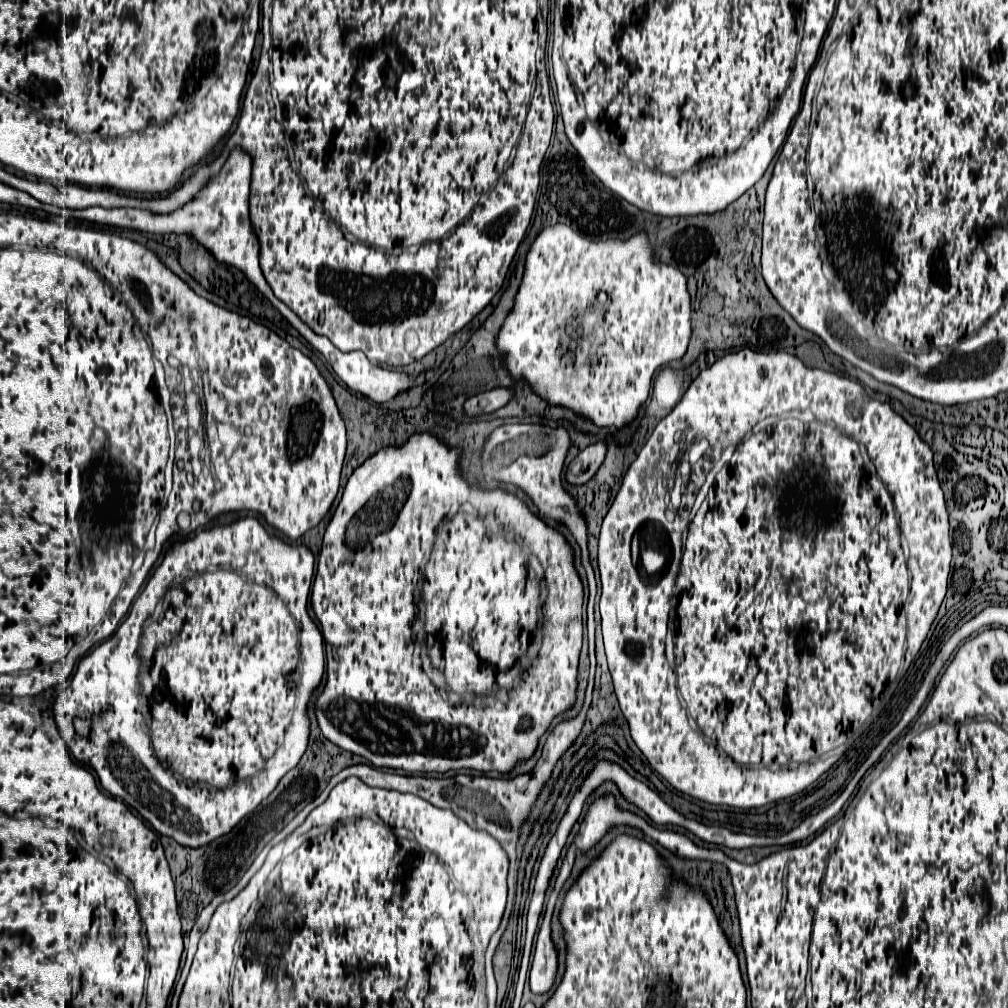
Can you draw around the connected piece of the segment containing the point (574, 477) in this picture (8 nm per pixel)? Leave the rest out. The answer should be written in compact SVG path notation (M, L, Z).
M598 440L596 444L590 444L588 448L584 448L572 460L572 464L566 472L566 480L572 484L588 482L596 474L596 470L602 466L602 462L606 458L606 448L608 448L608 440Z

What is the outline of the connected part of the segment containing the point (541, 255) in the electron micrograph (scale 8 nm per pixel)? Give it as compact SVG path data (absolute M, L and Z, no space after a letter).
M557 223L543 229L531 245L526 257L523 278L515 297L514 307L508 313L506 322L502 324L496 346L504 354L504 364L510 370L510 374L514 378L526 378L530 382L532 390L538 396L542 396L544 400L548 400L550 404L566 406L566 408L590 418L596 426L622 428L630 420L636 418L640 406L646 402L650 378L654 376L654 372L662 364L666 364L670 360L680 360L686 354L688 340L690 340L690 312L692 312L690 310L690 294L686 290L684 274L674 266L666 266L662 262L652 260L652 248L650 248L644 232L632 236L628 242L622 242L622 240L600 240L596 242L586 238L584 234L572 230L571 226Z

